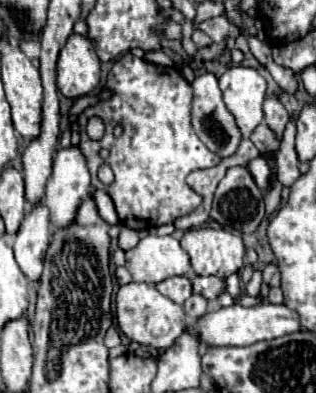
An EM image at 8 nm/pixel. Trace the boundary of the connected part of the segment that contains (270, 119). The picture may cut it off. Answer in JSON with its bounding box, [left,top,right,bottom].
[263,98,289,138]

